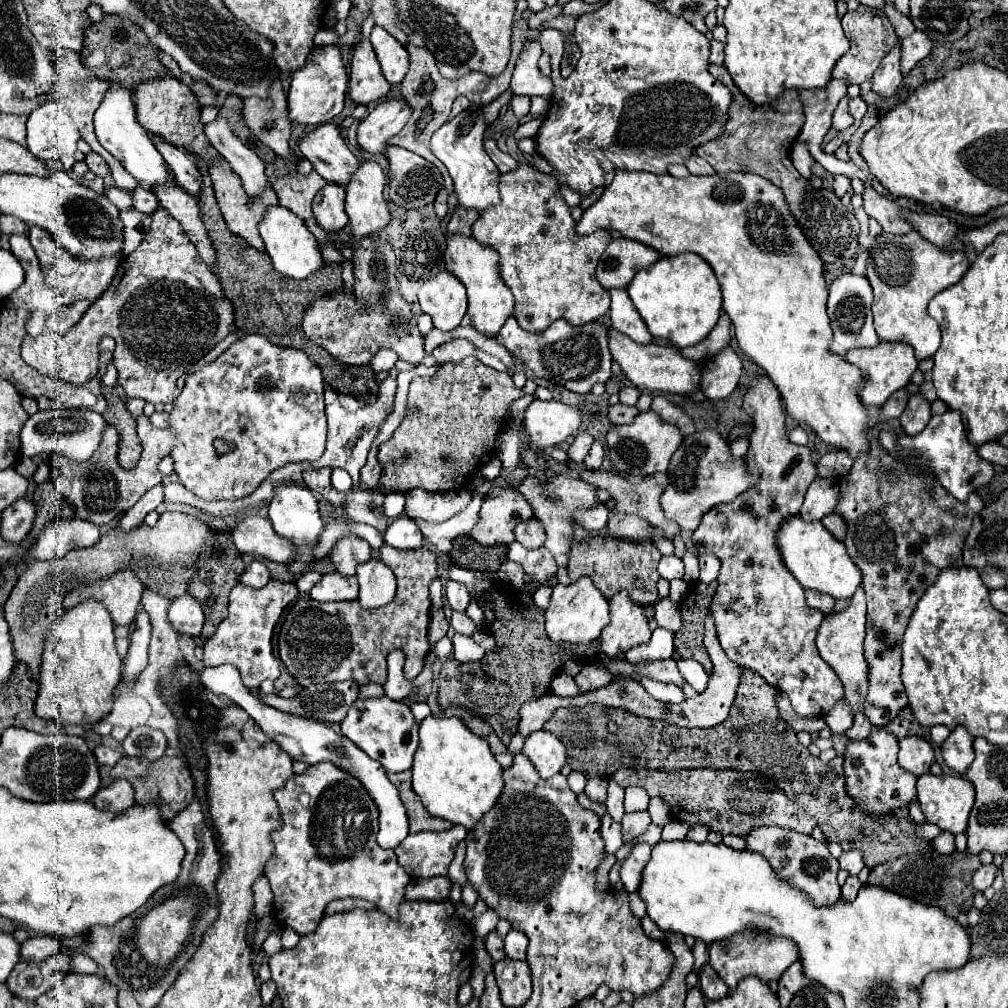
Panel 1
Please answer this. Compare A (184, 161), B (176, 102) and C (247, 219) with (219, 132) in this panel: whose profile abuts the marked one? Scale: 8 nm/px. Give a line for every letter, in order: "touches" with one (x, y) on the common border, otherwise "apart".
A: apart
B: touches (210, 141)
C: touches (240, 179)

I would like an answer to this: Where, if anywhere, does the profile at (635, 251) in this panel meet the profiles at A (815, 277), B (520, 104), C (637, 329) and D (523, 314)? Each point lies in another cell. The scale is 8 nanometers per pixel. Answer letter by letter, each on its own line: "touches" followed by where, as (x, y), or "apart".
A: touches (643, 243)
B: apart
C: touches (616, 288)
D: touches (596, 269)

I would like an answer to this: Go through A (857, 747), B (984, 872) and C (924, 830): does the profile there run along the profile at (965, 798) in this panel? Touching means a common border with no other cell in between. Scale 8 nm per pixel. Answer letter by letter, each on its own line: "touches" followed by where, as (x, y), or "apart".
A: touches (915, 789)
B: apart
C: touches (935, 824)

